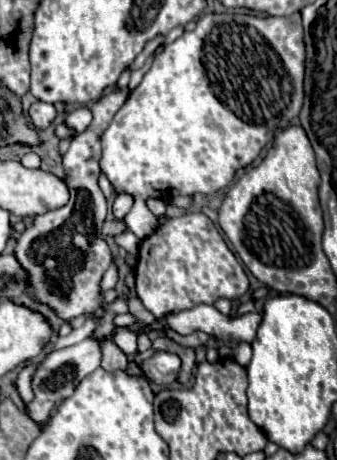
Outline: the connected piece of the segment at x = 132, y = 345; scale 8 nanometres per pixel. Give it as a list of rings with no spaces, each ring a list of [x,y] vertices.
[[[119,328],[113,334],[113,340],[127,356],[133,356],[137,352],[137,332],[131,332],[127,328]]]

